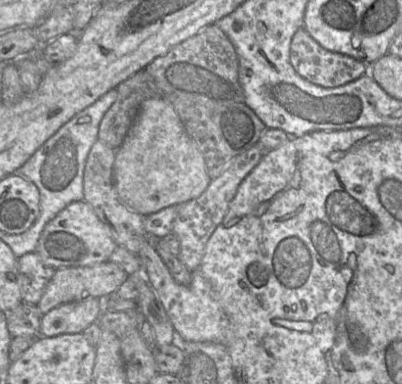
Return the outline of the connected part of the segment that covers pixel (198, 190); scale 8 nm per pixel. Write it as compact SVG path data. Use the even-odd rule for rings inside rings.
M149 98L140 106L122 145L116 150L114 186L119 198L142 216L149 216L166 207L179 205L199 197L210 184L202 153L186 132L171 102L165 98Z

